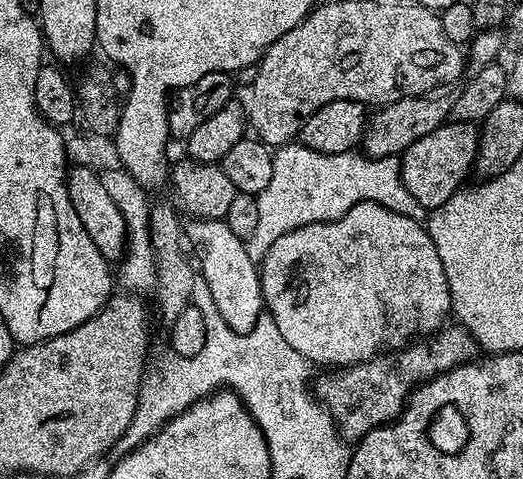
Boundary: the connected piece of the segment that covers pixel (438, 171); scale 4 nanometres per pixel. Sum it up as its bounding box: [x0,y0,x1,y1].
[400,122,480,211]

